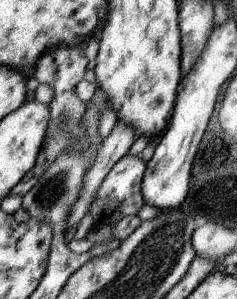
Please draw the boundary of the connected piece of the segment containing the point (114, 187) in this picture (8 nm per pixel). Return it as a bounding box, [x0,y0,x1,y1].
[89,154,147,228]

